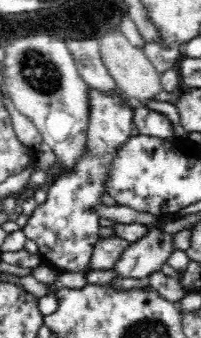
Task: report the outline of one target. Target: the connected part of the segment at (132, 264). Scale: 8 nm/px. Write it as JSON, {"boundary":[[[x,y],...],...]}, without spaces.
{"boundary":[[[154,226],[143,238],[130,243],[111,268],[123,278],[147,281],[151,274],[167,263],[174,252],[172,235]]]}

